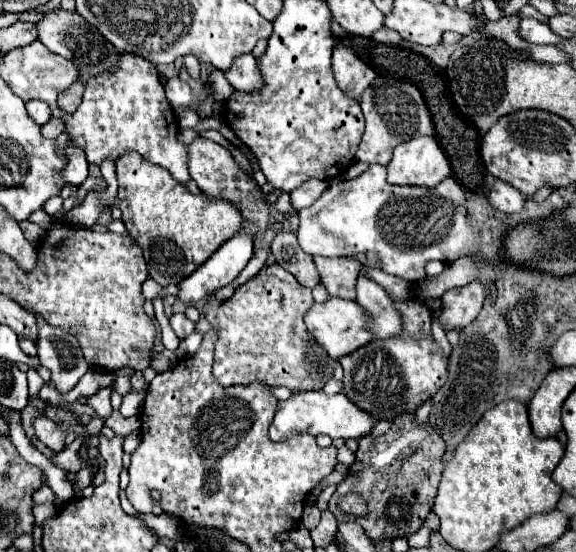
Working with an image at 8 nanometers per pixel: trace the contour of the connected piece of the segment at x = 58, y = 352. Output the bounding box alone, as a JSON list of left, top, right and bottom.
[35,314,89,392]

